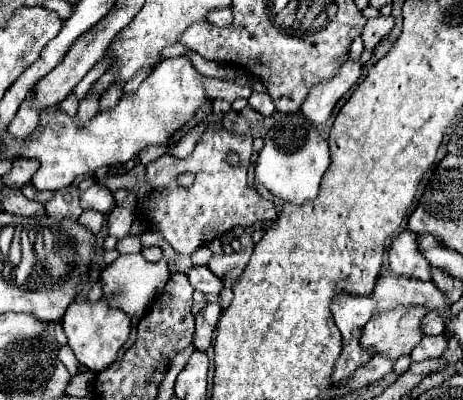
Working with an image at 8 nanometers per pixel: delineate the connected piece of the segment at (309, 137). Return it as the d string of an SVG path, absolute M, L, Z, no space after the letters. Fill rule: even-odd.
M284 114L264 136L264 148L256 162L256 180L266 186L276 198L290 204L304 204L318 196L318 186L330 166L330 150L316 126L296 114Z

